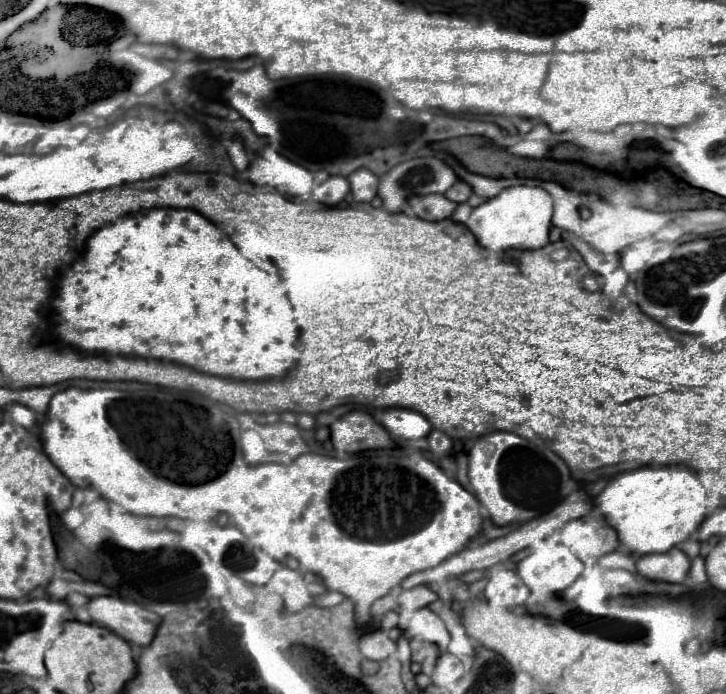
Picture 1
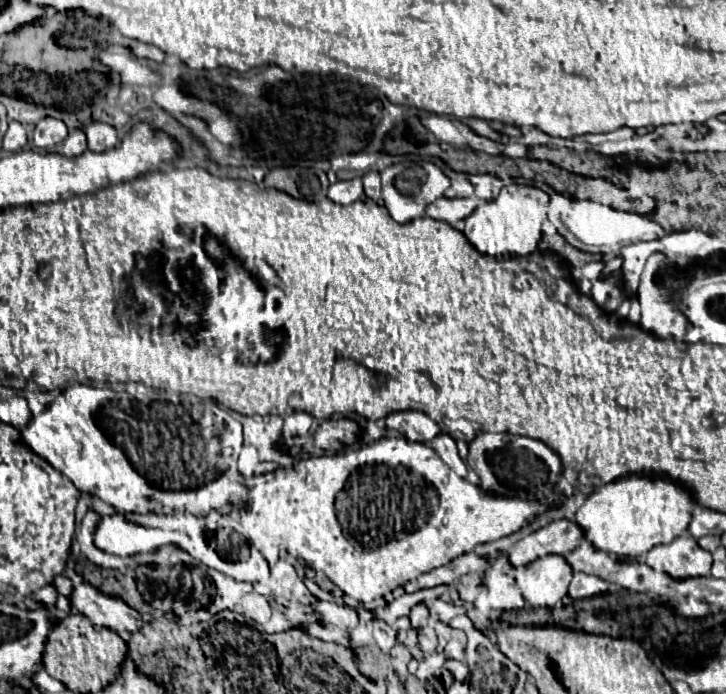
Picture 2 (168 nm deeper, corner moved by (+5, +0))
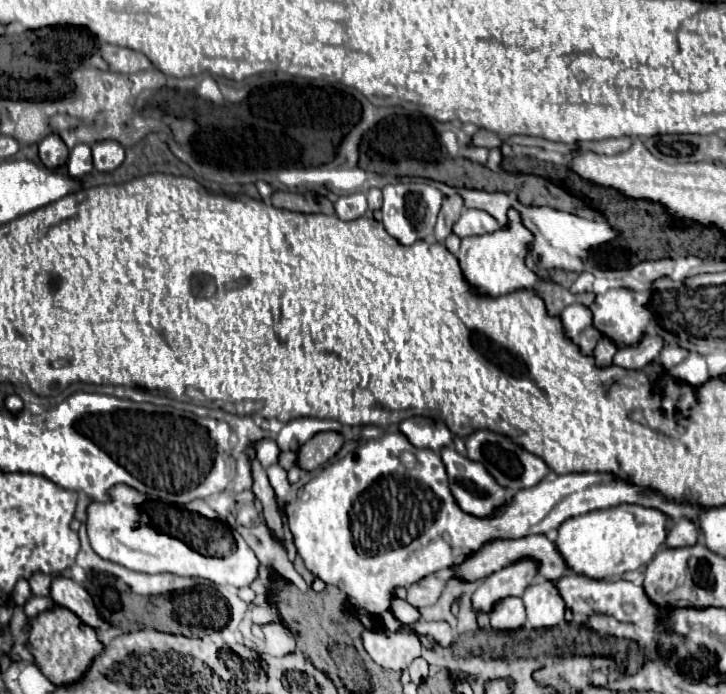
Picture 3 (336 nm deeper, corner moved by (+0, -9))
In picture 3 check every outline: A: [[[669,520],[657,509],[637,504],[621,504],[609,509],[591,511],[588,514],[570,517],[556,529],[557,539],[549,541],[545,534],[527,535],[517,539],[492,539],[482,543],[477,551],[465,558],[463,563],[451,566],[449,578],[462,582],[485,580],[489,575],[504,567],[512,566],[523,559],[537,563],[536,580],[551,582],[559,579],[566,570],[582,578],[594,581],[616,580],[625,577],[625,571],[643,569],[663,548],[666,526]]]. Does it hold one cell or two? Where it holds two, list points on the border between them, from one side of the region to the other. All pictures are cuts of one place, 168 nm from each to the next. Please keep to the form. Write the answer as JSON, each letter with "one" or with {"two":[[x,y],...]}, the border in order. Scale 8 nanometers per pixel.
{"A":{"two":[[554,542],[553,545],[566,569]]}}

